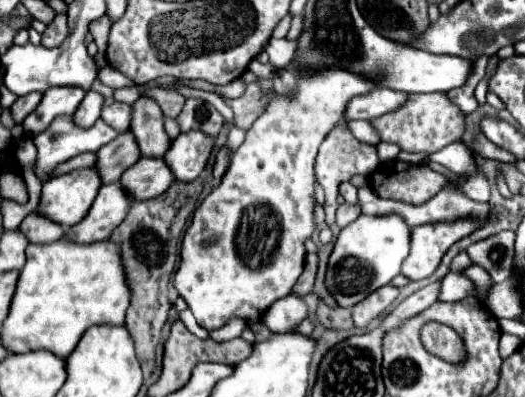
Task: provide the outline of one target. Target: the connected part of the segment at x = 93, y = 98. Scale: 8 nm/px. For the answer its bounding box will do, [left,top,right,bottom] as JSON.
[73,91,103,127]

